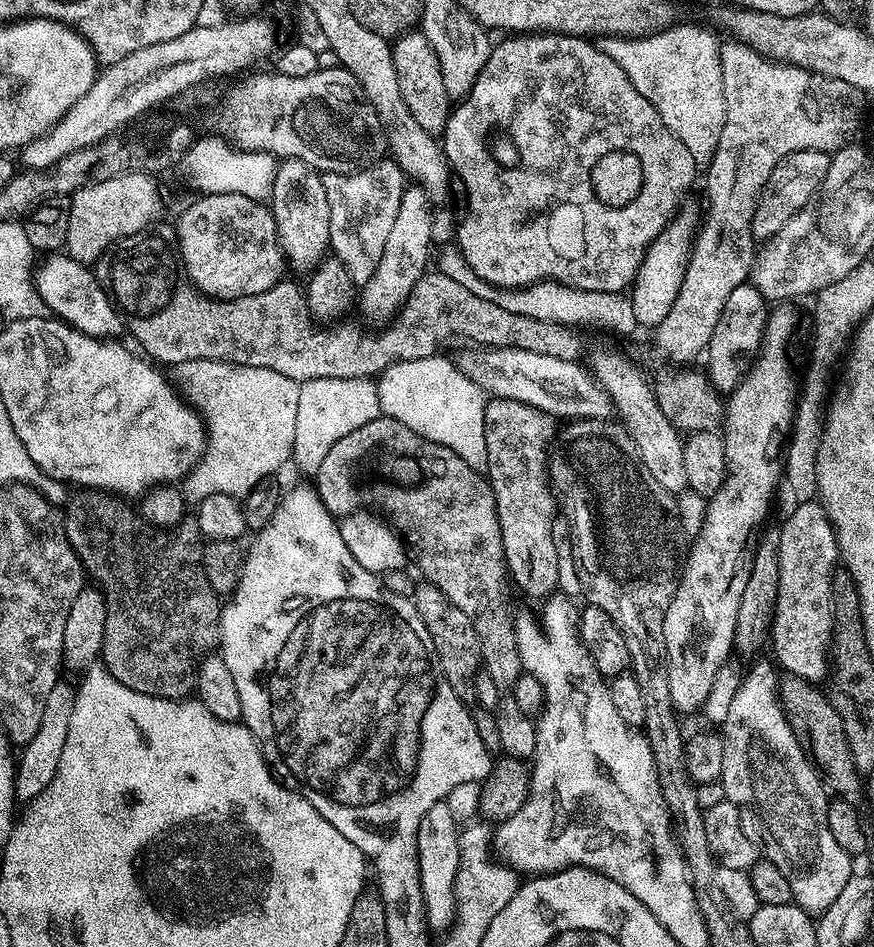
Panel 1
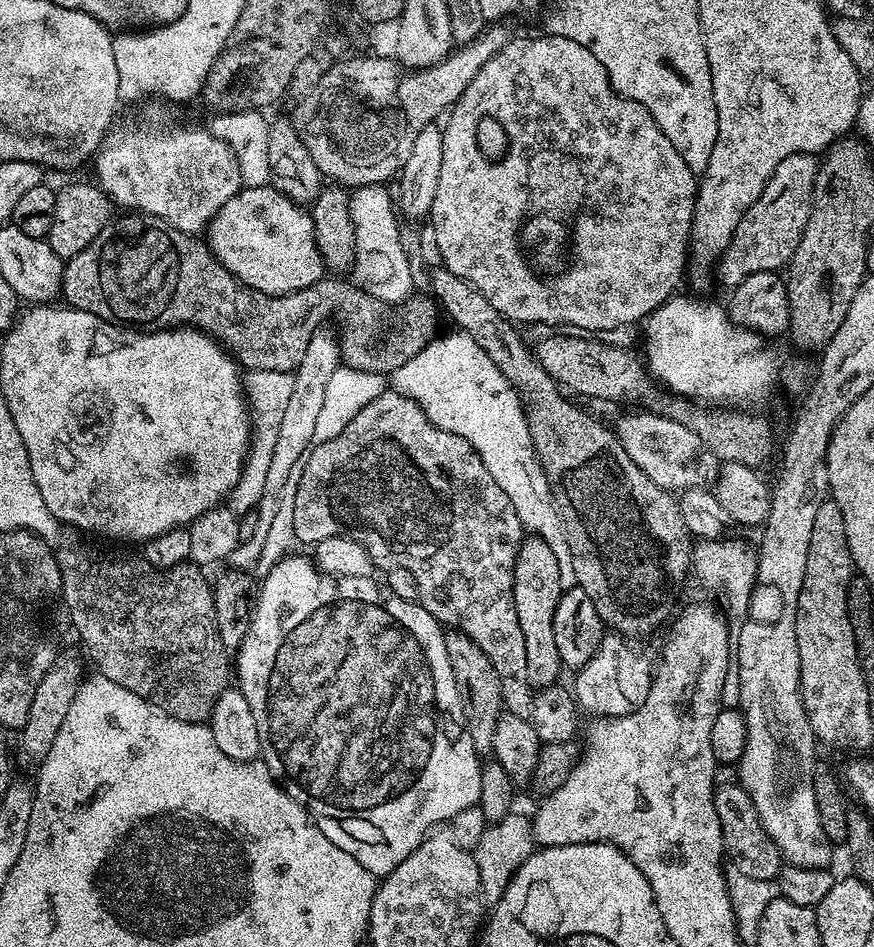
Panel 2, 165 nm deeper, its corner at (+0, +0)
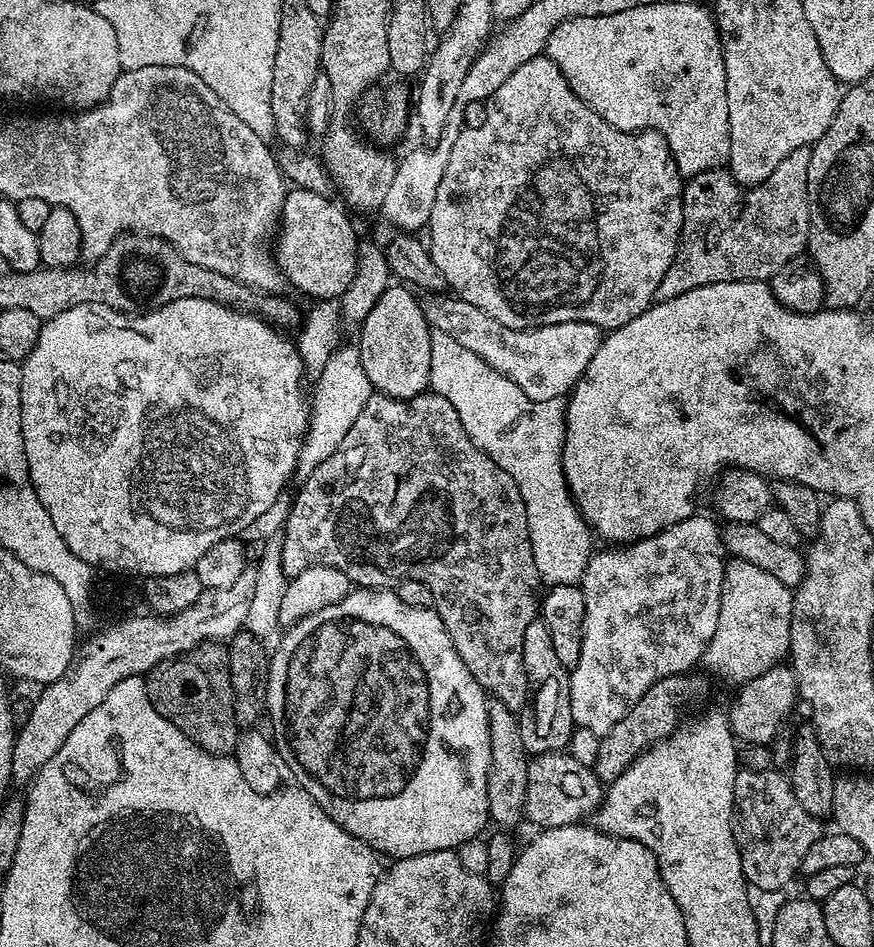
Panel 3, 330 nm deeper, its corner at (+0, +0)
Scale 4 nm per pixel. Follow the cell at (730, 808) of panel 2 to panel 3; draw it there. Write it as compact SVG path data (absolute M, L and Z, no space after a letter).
M741 767L734 778L734 806L732 807L732 829L742 858L742 874L749 885L758 890L787 889L788 883L800 872L800 863L807 850L822 835L821 821L806 814L806 809L794 798L791 779L777 770L750 770Z

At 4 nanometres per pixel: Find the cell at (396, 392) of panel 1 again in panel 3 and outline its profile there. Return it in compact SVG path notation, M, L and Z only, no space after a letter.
M432 332L430 342L430 374L429 385L431 391L436 392L454 410L458 410L458 418L470 434L470 438L481 448L485 454L518 486L522 494L522 502L526 506L526 522L530 530L530 546L534 550L534 566L538 566L541 585L551 586L554 584L579 584L584 577L584 571L588 565L588 559L594 551L594 533L580 515L580 509L572 498L572 492L564 477L562 466L562 450L564 449L564 418L566 415L566 404L563 399L547 400L538 402L526 398L522 390L510 378L506 378L494 366L490 366L474 350L468 350L454 338L445 332Z

